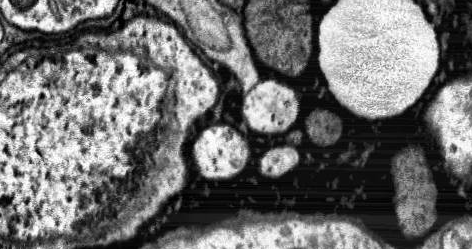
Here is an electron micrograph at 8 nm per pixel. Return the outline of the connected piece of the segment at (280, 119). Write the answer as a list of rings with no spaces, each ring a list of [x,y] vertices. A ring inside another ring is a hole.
[[[269,76],[269,78],[263,78],[251,92],[243,96],[239,112],[241,112],[241,118],[247,122],[249,130],[265,136],[281,136],[281,134],[287,134],[299,122],[303,112],[303,100],[299,90],[291,82],[281,80],[277,76]]]

